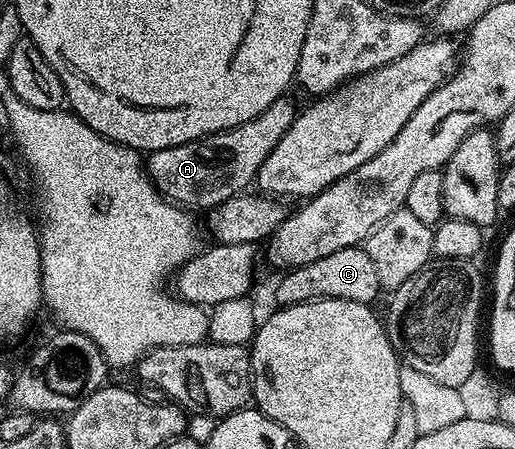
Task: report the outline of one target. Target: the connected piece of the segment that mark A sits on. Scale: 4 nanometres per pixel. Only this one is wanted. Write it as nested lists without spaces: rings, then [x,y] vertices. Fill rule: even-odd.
[[[287,95],[277,98],[261,115],[249,119],[249,123],[210,133],[177,147],[154,150],[145,161],[148,177],[167,200],[191,211],[210,211],[230,197],[239,196],[250,186],[247,185],[250,181],[252,184],[258,178],[261,163],[269,159],[269,151],[277,147],[281,135],[285,135],[295,121],[297,106],[289,98]]]

